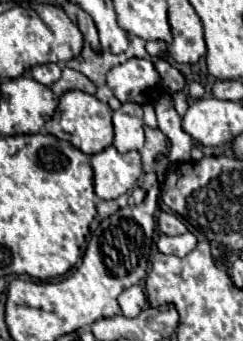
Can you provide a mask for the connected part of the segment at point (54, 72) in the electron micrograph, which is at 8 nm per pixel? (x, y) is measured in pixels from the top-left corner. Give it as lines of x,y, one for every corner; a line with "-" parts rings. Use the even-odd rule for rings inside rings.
57,63
35,65
35,67
29,71
29,75
31,75
35,81
43,83
43,85
51,85
51,83
55,83
57,79
61,79
61,67
59,67

